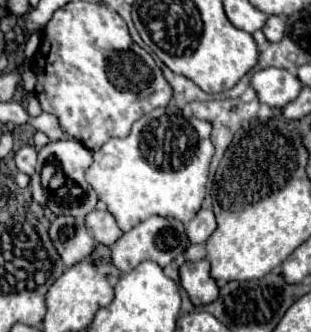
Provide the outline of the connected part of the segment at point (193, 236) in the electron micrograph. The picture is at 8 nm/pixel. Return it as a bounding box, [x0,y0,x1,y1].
[187,209,217,245]

